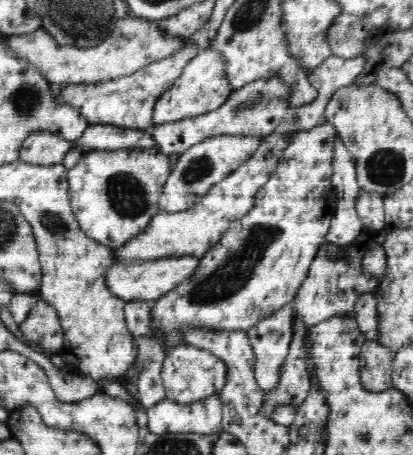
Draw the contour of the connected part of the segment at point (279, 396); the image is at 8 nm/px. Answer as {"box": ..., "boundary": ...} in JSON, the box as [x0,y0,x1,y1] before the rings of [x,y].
{"box":[261,312,311,419],"boundary":[[[297,312],[294,314],[292,332],[294,336],[287,357],[279,369],[279,385],[271,391],[263,390],[261,414],[267,419],[271,418],[277,406],[293,406],[297,410],[298,406],[307,399],[311,387],[304,350],[305,323]]]}

